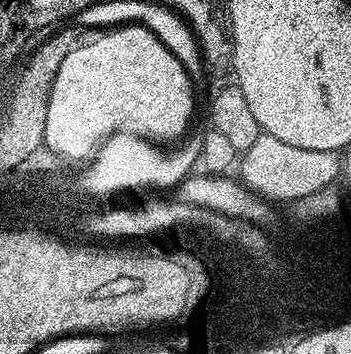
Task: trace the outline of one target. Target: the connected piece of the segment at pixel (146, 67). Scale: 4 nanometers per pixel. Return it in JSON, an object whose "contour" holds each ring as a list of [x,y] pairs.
{"contour":[[[122,24],[117,28],[107,29],[99,33],[92,44],[84,44],[84,48],[76,48],[76,52],[71,52],[64,59],[64,64],[60,64],[60,72],[56,72],[48,100],[46,121],[50,145],[54,150],[76,156],[79,152],[85,152],[88,144],[93,144],[96,139],[104,142],[120,132],[138,134],[154,144],[170,144],[166,142],[173,138],[181,139],[191,129],[194,90],[190,85],[192,79],[180,60],[176,60],[176,56],[168,52],[166,45],[145,26]]]}

